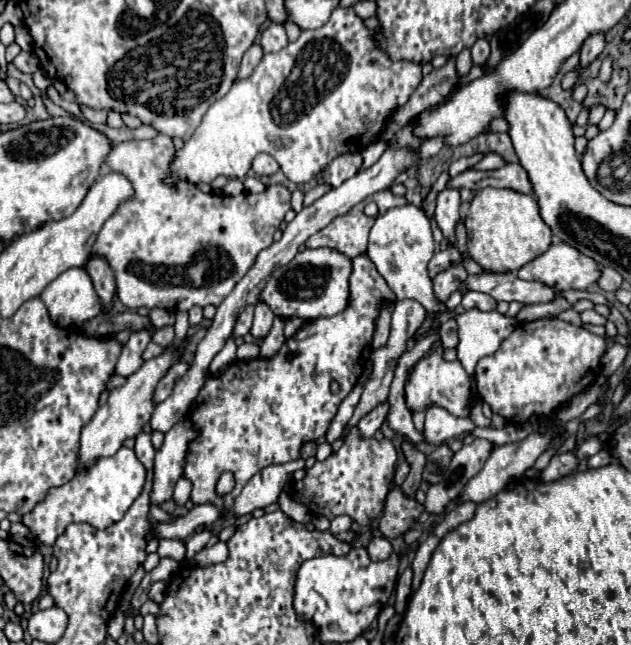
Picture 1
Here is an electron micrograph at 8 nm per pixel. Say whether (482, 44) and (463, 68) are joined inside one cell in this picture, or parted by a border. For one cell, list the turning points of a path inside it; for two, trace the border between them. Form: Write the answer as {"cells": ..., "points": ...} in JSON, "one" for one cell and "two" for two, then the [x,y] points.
{"cells":"two","points":[[470,50],[473,66]]}

